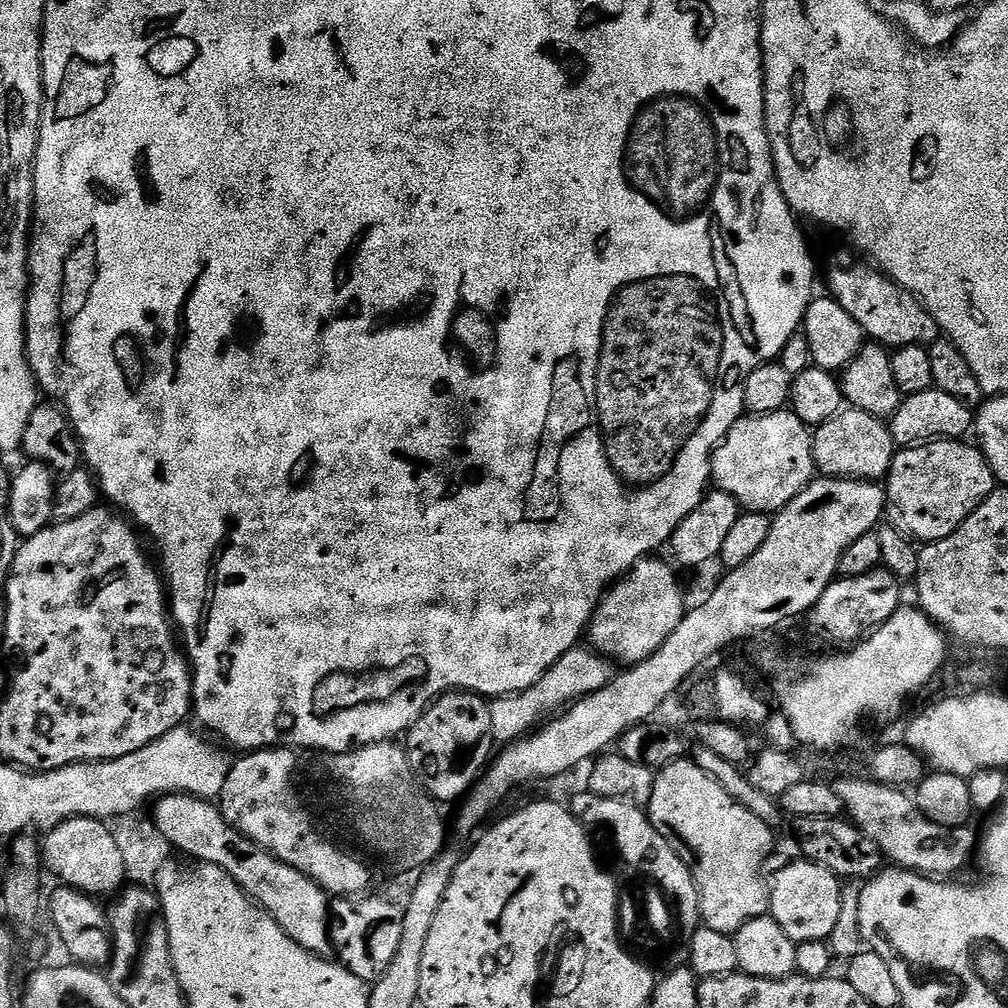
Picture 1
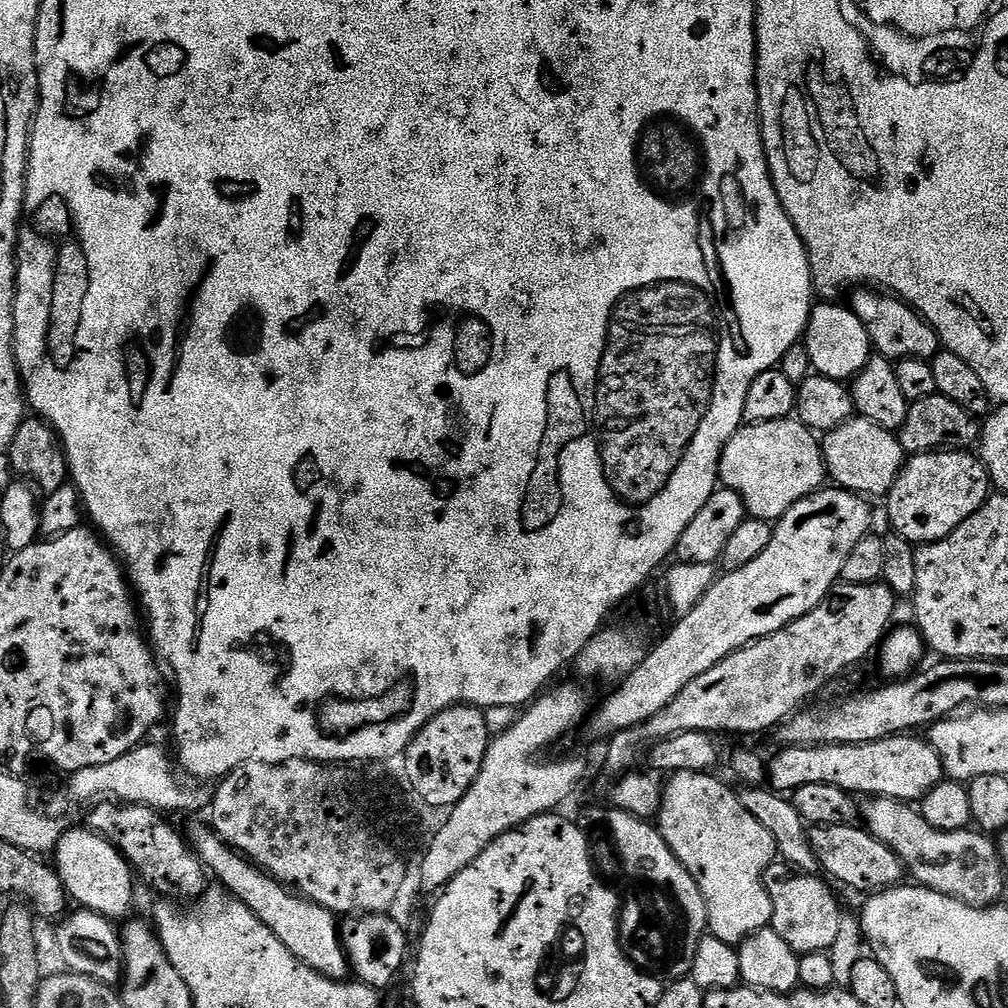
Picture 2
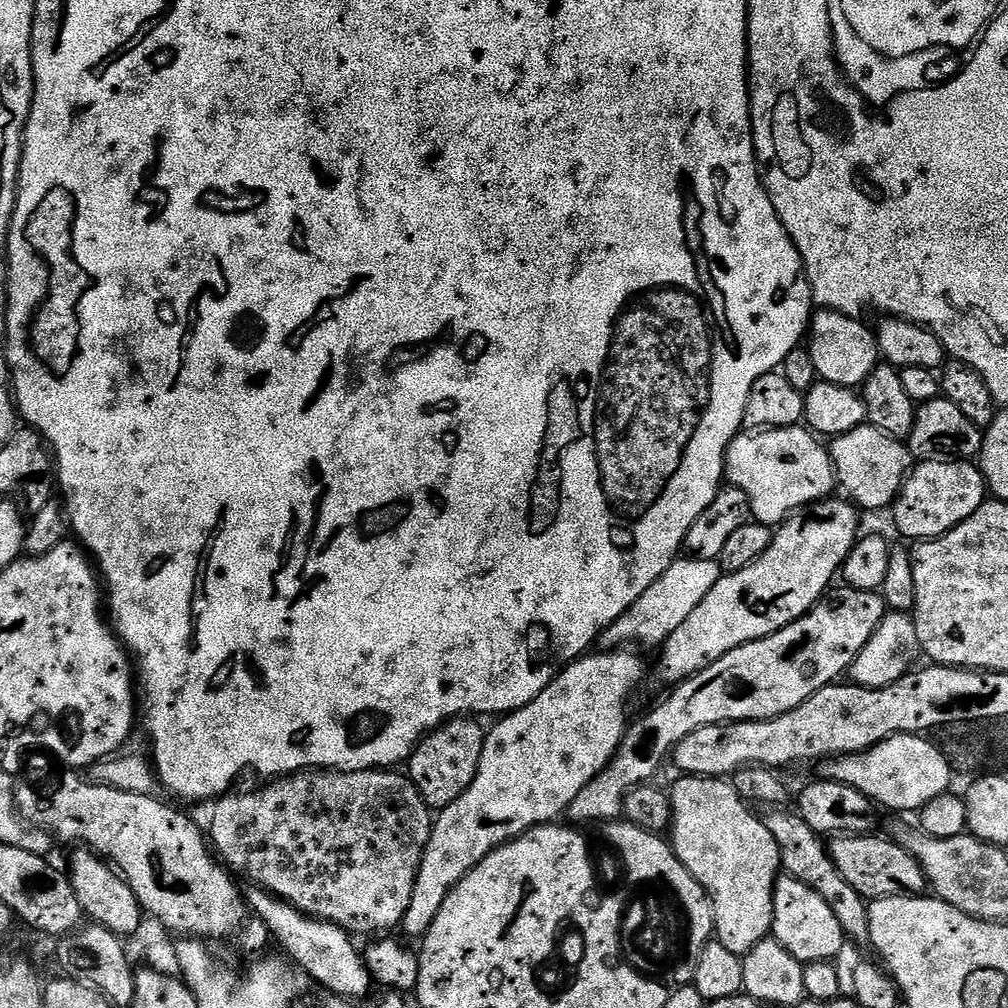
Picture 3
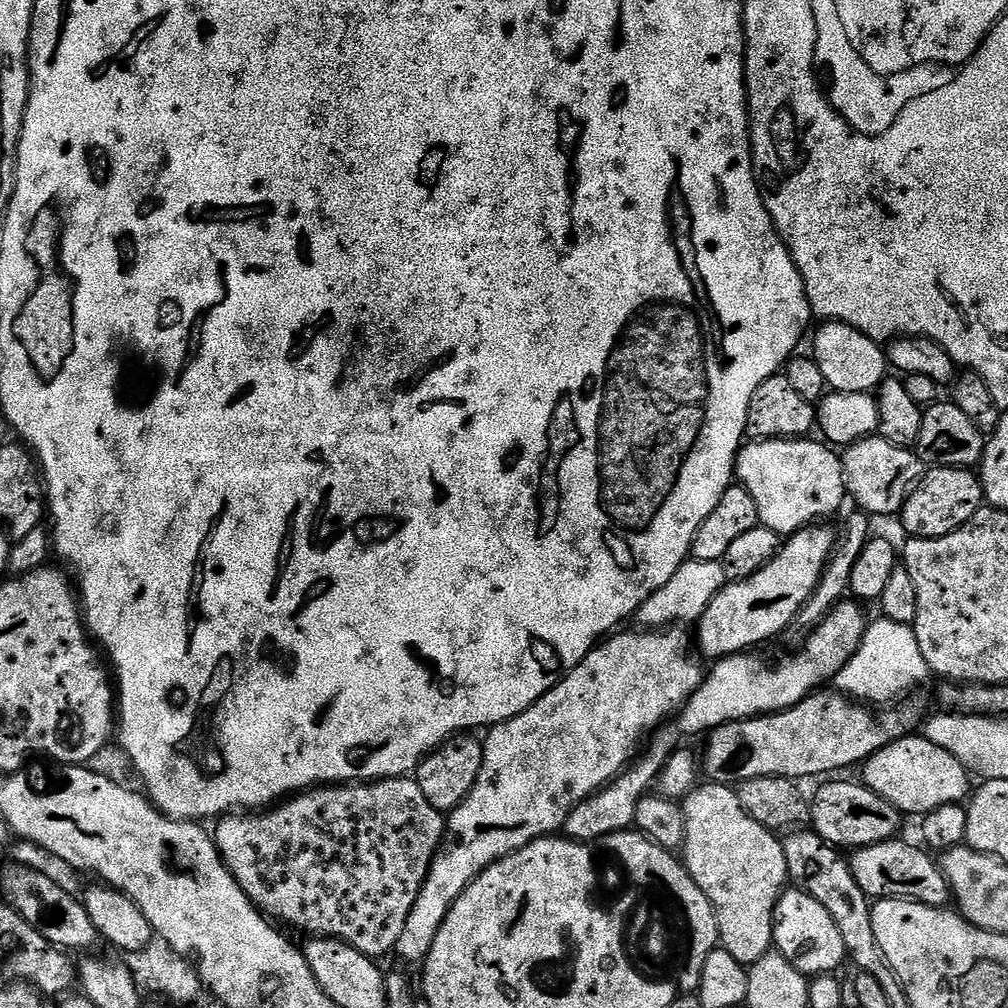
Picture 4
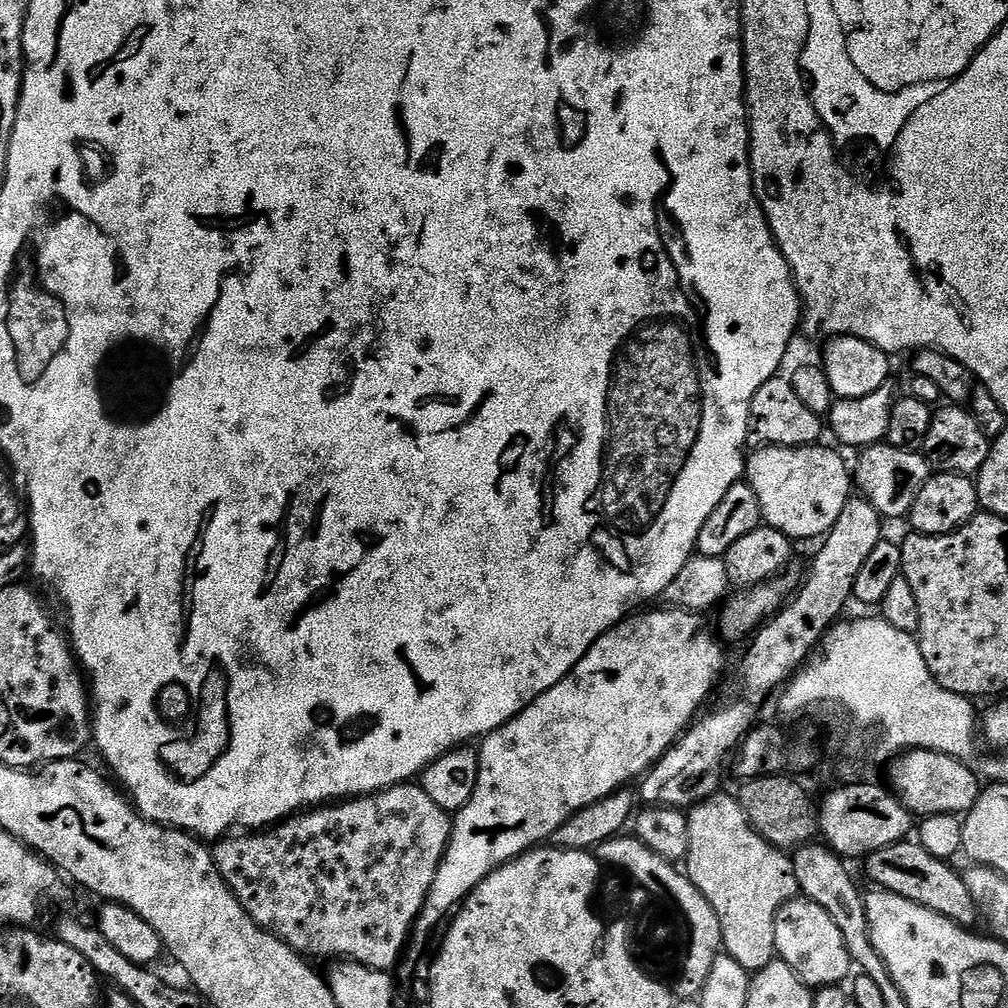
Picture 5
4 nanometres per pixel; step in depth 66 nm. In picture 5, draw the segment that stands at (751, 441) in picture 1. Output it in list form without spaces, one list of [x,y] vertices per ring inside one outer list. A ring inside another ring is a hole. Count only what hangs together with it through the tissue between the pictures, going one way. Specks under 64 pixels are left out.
[[[760,446],[746,460],[746,483],[758,494],[760,514],[763,523],[774,530],[782,530],[782,534],[791,536],[793,541],[812,540],[827,536],[828,531],[838,522],[838,517],[846,507],[846,502],[854,495],[854,476],[850,464],[843,460],[837,449],[825,446],[809,446],[807,448],[774,448]]]

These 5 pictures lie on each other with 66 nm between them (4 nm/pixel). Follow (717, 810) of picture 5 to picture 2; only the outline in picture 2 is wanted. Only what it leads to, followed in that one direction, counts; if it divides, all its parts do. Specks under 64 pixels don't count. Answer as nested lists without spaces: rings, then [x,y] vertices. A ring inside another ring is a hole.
[[[678,772],[669,775],[667,780],[662,788],[664,797],[658,817],[662,838],[666,838],[670,850],[674,850],[682,866],[690,870],[694,882],[698,882],[706,898],[708,932],[722,938],[722,942],[739,946],[745,938],[772,923],[772,903],[764,885],[764,876],[773,867],[778,856],[774,838],[770,830],[766,830],[766,826],[762,826],[762,822],[758,822],[758,818],[754,818],[754,814],[750,814],[746,806],[742,806],[739,795],[735,791],[731,792],[722,781],[715,780],[712,774]]]

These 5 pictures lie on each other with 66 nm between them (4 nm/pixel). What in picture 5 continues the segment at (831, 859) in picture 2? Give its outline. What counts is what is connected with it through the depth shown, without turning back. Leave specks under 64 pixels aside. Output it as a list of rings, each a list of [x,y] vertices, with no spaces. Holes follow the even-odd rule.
[[[901,840],[882,850],[874,850],[863,864],[865,874],[876,883],[873,885],[877,889],[898,894],[918,906],[926,906],[926,910],[950,918],[961,928],[972,930],[977,927],[976,923],[981,923],[980,911],[978,906],[974,906],[974,898],[970,898],[970,888],[966,886],[963,875],[959,871],[956,873],[949,861],[926,854],[919,842]]]

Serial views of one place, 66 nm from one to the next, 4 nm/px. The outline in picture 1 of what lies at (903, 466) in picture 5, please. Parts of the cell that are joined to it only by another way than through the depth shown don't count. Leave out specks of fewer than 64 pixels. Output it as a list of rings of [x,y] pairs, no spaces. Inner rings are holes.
[[[849,407],[815,429],[812,437],[812,453],[816,471],[824,478],[847,478],[849,480],[885,479],[894,462],[898,446],[892,437],[892,429],[883,420]]]

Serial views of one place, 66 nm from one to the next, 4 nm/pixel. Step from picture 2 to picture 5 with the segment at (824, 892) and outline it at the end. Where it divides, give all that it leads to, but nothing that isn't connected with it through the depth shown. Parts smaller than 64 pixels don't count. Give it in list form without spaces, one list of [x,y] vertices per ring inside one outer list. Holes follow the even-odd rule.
[[[803,898],[787,900],[780,907],[774,918],[774,942],[776,943],[776,956],[784,960],[786,966],[790,966],[794,974],[798,974],[800,981],[813,990],[843,985],[845,983],[843,980],[849,979],[848,971],[853,971],[854,965],[838,926],[831,920],[830,914],[826,914],[826,910],[822,910],[822,906],[818,906],[818,902],[813,900]]]

